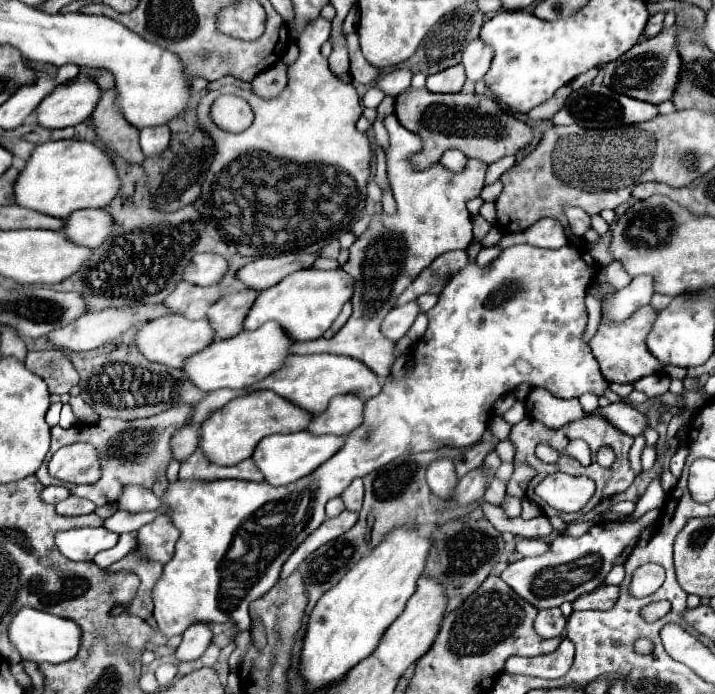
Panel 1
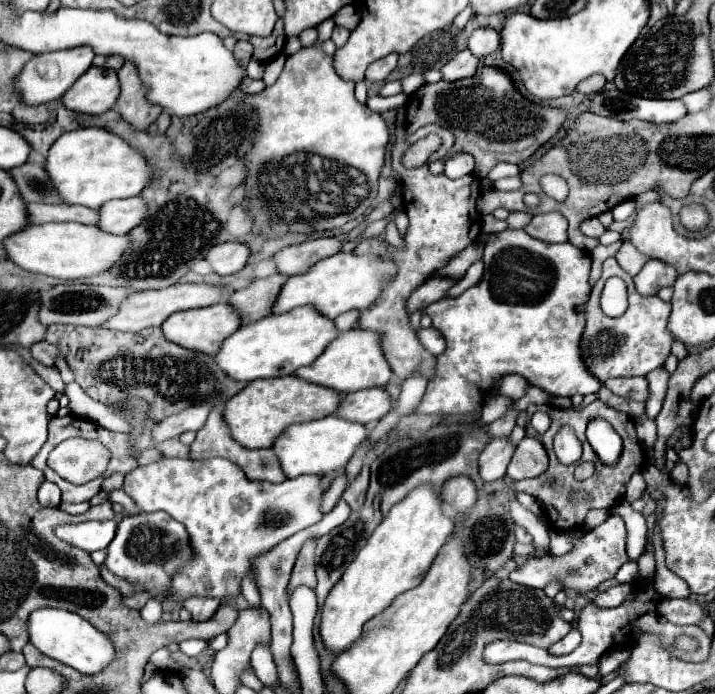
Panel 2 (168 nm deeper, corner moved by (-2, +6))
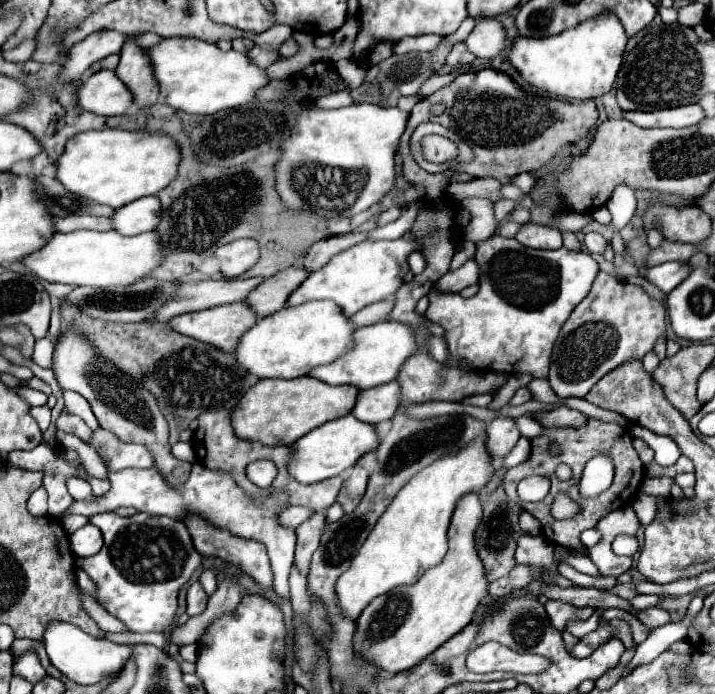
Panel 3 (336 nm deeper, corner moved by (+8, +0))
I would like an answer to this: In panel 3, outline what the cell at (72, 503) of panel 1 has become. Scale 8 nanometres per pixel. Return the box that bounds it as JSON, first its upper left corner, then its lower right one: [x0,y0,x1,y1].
[60,516,88,534]

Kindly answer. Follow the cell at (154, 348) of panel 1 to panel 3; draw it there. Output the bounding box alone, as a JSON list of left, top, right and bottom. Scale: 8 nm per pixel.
[170,302,258,352]

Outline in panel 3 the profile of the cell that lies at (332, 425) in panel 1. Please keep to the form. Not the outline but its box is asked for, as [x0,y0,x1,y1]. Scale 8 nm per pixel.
[352,380,400,424]

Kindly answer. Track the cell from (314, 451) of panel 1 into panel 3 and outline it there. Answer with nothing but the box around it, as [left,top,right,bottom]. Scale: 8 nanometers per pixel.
[290,414,380,484]

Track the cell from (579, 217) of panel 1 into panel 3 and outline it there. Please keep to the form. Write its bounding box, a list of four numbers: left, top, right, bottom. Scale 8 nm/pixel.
[584,232,608,254]

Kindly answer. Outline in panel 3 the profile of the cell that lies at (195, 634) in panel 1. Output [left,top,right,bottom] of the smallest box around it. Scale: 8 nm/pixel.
[188,582,208,616]

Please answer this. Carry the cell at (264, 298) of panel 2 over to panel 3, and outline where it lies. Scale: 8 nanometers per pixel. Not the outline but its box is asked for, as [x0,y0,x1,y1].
[246,266,310,318]

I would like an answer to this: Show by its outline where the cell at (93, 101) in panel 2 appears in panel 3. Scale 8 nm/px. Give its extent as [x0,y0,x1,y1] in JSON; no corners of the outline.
[78,70,134,116]

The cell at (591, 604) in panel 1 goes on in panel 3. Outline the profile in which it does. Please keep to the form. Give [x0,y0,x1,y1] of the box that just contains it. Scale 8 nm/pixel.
[546,600,594,632]

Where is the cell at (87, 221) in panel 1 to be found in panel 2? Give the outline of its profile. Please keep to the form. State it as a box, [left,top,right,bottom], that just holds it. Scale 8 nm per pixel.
[98,198,146,234]

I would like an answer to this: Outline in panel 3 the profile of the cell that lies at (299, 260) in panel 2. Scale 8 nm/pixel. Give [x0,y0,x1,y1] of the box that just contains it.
[300,232,368,272]

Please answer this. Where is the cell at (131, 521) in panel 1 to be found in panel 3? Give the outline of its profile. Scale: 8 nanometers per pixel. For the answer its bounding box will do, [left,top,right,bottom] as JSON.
[68,476,94,500]

